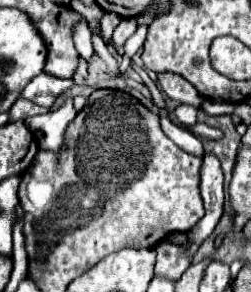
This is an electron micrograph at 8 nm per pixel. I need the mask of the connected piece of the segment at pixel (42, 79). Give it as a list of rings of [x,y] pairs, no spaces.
[[[41,73],[37,75],[27,87],[25,87],[25,93],[21,93],[25,99],[41,105],[41,107],[47,107],[51,109],[55,99],[59,95],[63,95],[65,91],[69,91],[71,87],[75,85],[73,79],[59,79],[55,75],[49,75],[49,73]]]

